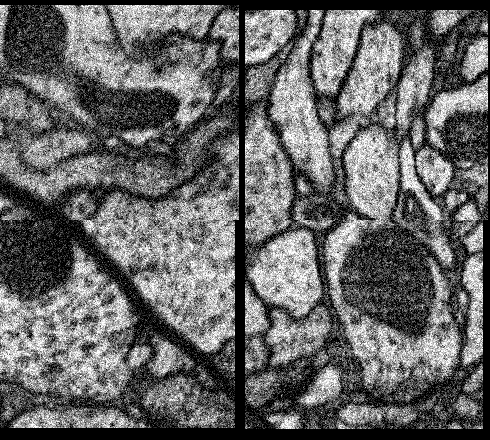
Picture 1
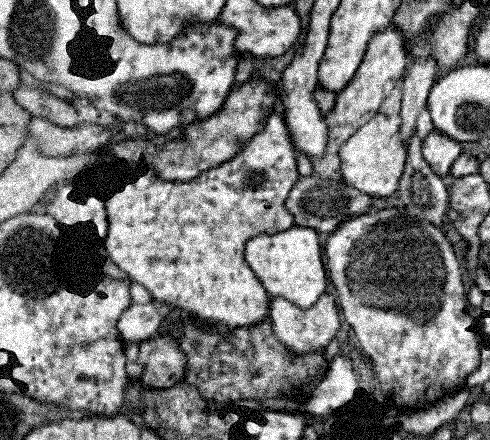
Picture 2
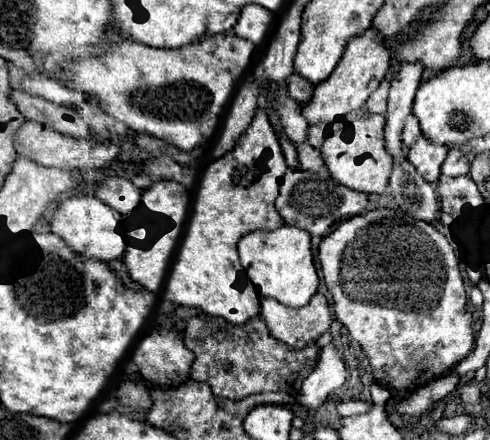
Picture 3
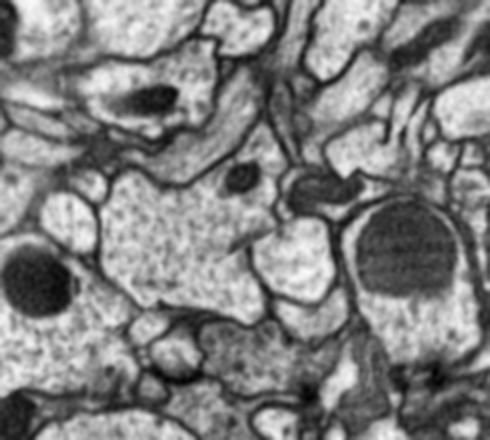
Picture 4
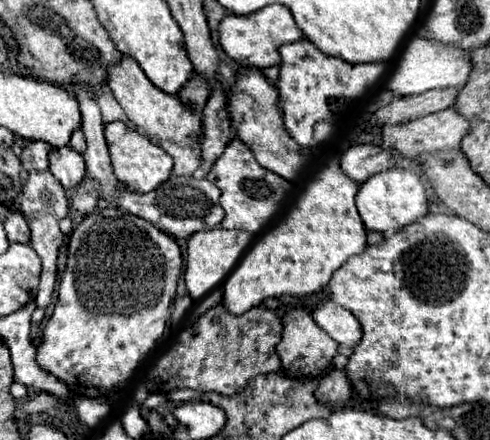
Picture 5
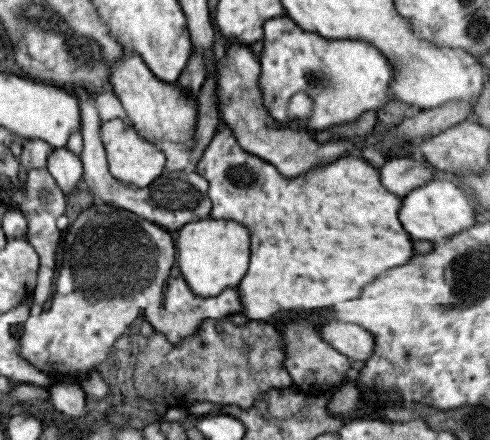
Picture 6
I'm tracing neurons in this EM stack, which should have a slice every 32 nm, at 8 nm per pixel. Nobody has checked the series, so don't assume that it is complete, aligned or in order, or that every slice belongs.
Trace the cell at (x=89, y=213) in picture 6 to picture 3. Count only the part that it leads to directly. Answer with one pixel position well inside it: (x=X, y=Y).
(x=398, y=283)

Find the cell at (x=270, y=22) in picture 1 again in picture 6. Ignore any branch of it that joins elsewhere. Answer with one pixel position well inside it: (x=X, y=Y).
(x=243, y=16)

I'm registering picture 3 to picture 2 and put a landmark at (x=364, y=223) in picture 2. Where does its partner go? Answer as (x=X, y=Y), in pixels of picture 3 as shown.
(x=357, y=225)

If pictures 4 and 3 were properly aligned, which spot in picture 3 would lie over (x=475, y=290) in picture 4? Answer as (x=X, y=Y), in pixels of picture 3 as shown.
(x=463, y=305)

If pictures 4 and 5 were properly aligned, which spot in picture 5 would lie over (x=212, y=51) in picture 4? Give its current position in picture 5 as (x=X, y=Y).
(x=286, y=57)

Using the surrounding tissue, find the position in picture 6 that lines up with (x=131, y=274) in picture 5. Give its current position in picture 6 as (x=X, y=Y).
(x=125, y=262)

